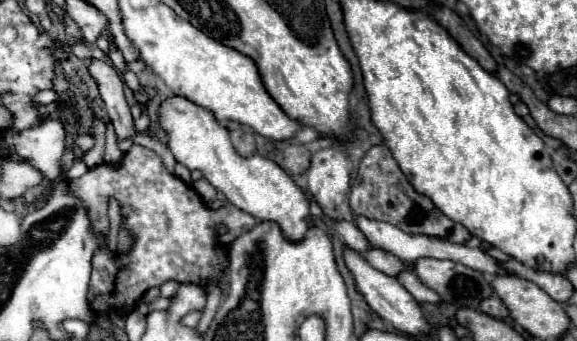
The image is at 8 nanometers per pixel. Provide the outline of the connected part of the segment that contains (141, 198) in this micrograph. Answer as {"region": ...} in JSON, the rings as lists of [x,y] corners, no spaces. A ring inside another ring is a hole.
{"region":[[[134,144],[128,152],[124,152],[118,168],[112,164],[98,164],[88,168],[84,176],[68,180],[66,188],[72,196],[84,202],[92,232],[104,236],[98,252],[92,256],[92,278],[88,292],[90,308],[96,314],[120,312],[126,316],[146,290],[162,286],[166,280],[206,286],[220,274],[220,264],[224,258],[222,246],[232,244],[234,238],[248,232],[256,224],[250,214],[230,204],[220,210],[206,208],[190,184],[186,184],[184,190],[184,182],[166,170],[160,156],[140,144]],[[112,198],[116,198],[120,204],[122,226],[134,238],[132,248],[122,254],[112,254],[108,248],[108,202]],[[218,224],[226,224],[230,232],[218,234]]]}

